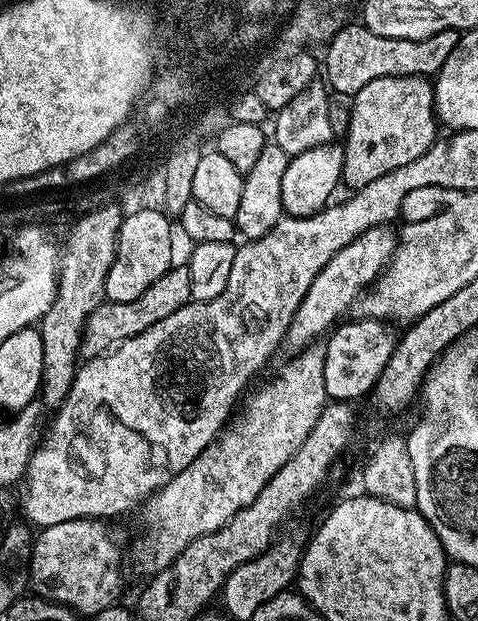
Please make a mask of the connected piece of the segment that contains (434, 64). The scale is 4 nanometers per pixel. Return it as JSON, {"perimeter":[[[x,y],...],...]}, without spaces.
{"perimeter":[[[343,25],[325,48],[324,79],[331,92],[339,91],[346,97],[352,97],[357,91],[364,89],[368,81],[376,81],[380,77],[434,77],[444,61],[452,57],[452,49],[456,49],[459,38],[459,32],[448,30],[432,33],[427,39],[397,39],[380,37],[365,25]]]}

